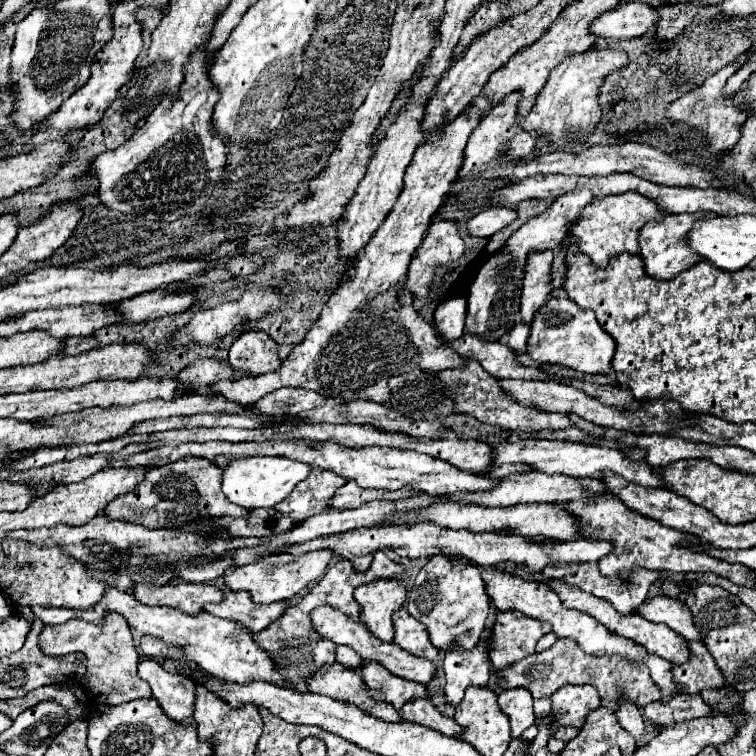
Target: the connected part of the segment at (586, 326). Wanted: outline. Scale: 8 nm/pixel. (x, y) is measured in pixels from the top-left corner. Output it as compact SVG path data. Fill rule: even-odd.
M568 296L548 300L534 316L532 334L528 338L528 356L538 364L558 364L574 368L582 374L602 374L614 378L612 356L616 352L616 342L600 328L592 310L580 308Z

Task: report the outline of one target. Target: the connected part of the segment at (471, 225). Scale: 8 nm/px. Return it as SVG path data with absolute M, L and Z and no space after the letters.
M486 208L482 212L478 212L470 222L468 222L468 232L472 236L486 236L490 238L492 234L496 234L498 230L502 230L504 226L512 224L516 220L516 210L512 208Z

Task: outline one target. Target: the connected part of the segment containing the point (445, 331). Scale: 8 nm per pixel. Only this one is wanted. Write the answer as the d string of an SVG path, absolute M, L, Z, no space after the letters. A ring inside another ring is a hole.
M448 298L442 300L434 312L434 328L444 340L456 340L464 332L466 316L466 298Z

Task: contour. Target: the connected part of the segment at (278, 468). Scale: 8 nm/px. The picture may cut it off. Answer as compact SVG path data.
M242 456L234 458L224 470L222 490L238 506L244 508L272 508L282 502L298 482L312 472L310 464L302 464L284 456Z

